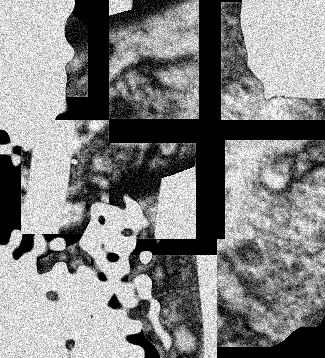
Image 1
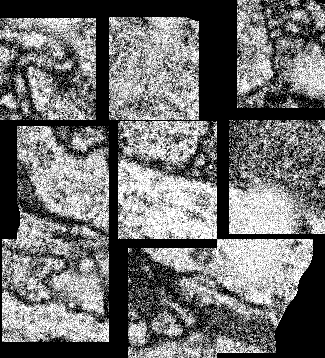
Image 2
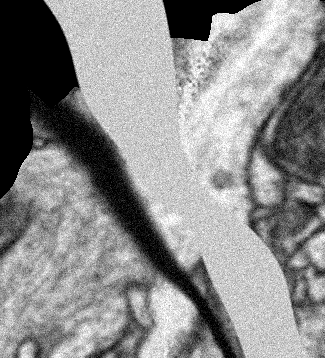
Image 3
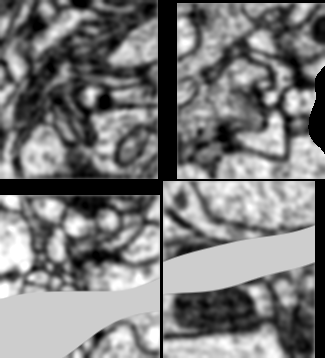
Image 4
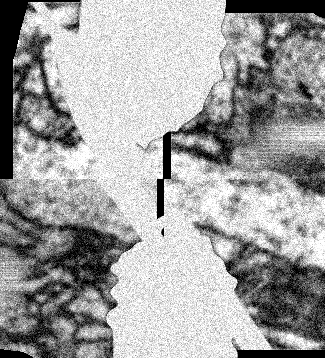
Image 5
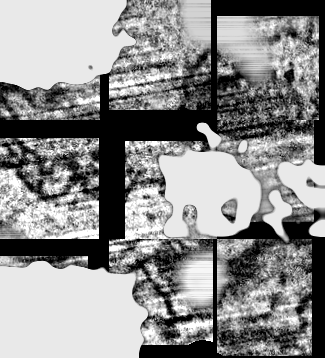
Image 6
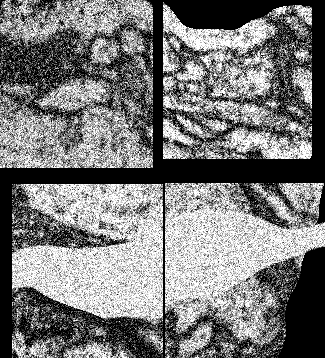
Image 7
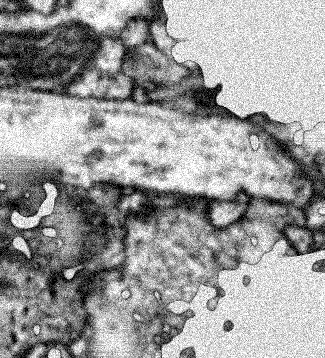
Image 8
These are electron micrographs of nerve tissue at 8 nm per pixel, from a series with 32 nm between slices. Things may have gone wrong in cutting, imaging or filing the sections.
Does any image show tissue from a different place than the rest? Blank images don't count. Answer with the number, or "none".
4

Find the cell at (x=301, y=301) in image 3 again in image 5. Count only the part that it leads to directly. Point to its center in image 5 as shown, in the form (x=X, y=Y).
(x=5, y=307)

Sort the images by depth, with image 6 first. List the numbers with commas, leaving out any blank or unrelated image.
6, 2, 7, 3, 8, 5, 1

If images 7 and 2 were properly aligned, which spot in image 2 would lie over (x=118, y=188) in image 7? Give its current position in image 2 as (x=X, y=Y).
(x=169, y=222)

